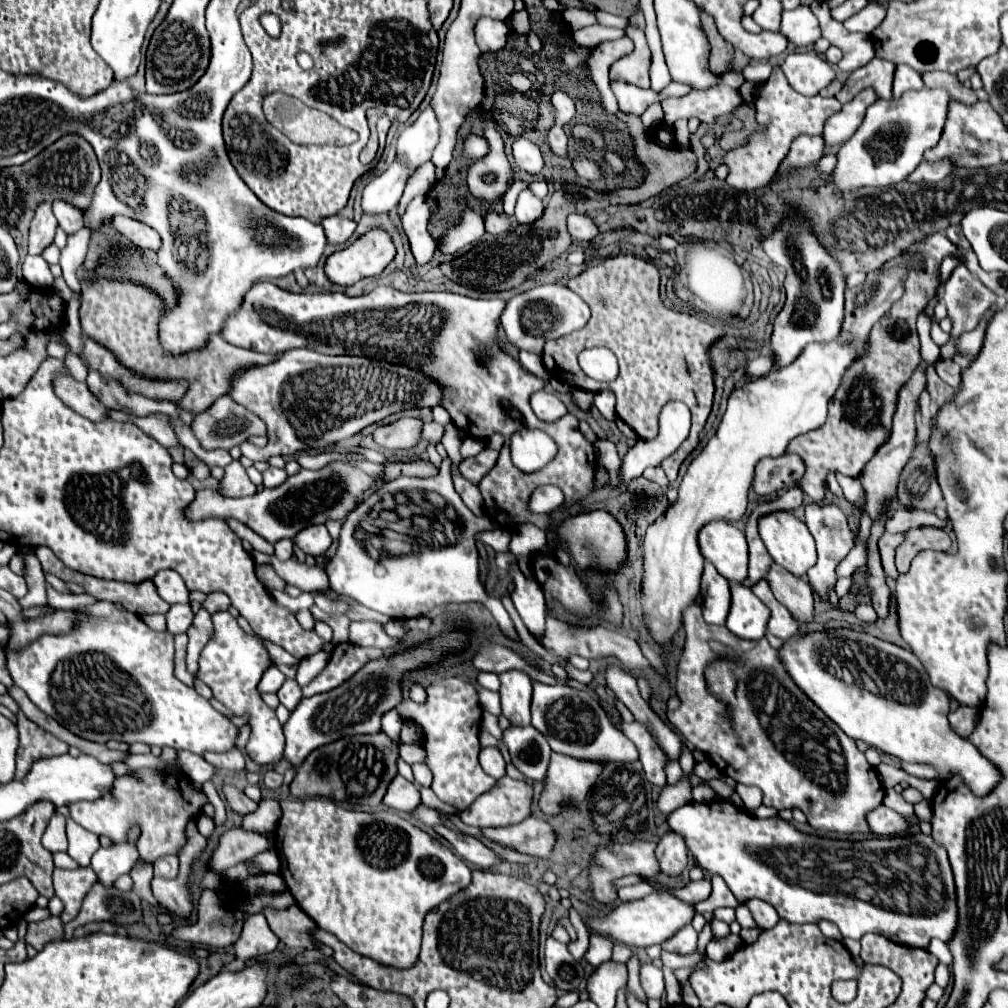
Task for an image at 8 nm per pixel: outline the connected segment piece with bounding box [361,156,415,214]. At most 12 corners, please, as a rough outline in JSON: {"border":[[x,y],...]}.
{"border":[[403,156],[365,190],[365,214],[391,212],[415,174]]}

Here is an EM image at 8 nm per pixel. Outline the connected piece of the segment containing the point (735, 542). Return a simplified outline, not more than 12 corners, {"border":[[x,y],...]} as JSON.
{"border":[[725,520],[699,546],[729,582],[747,578],[745,534]]}

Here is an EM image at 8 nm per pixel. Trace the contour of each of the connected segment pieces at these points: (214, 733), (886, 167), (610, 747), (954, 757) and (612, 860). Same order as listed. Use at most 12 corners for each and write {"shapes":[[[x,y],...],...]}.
{"shapes":[[[97,600],[5,648],[13,682],[101,744],[235,748],[173,636]],[[913,90],[867,108],[837,152],[843,192],[903,182],[937,146],[951,96]],[[533,682],[531,724],[553,752],[635,762],[585,690]],[[853,628],[779,658],[849,738],[975,796],[999,770],[911,650]],[[633,840],[595,850],[593,898],[617,900],[615,880],[659,874],[655,842]]]}

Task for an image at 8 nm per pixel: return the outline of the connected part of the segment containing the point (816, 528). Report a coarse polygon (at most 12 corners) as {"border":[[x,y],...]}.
{"border":[[809,504],[805,518],[817,542],[809,584],[827,600],[835,568],[855,546],[835,504]]}

